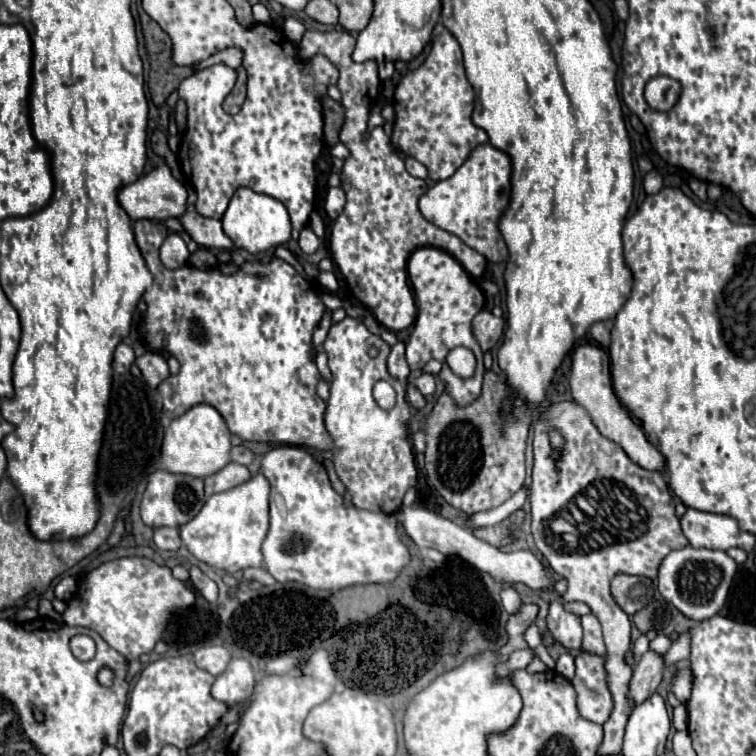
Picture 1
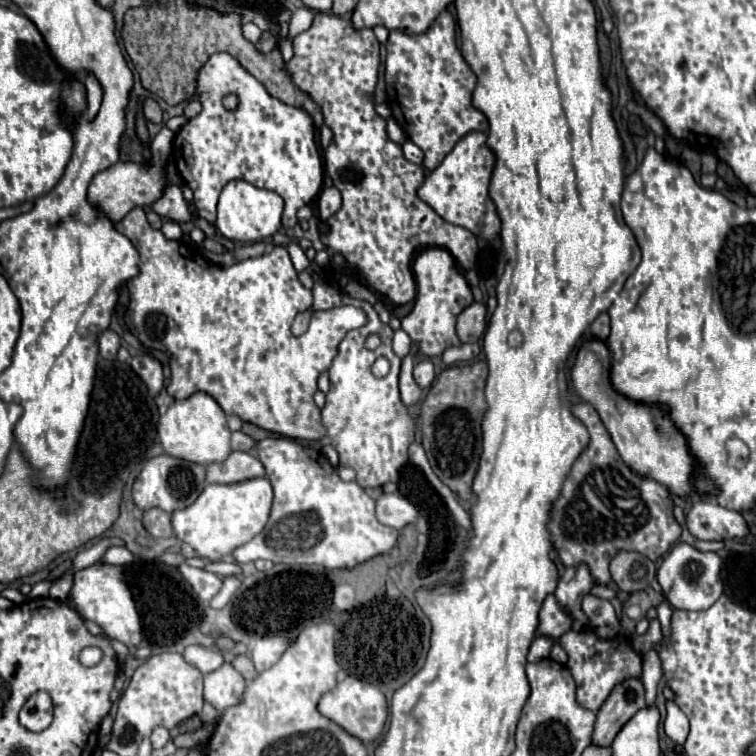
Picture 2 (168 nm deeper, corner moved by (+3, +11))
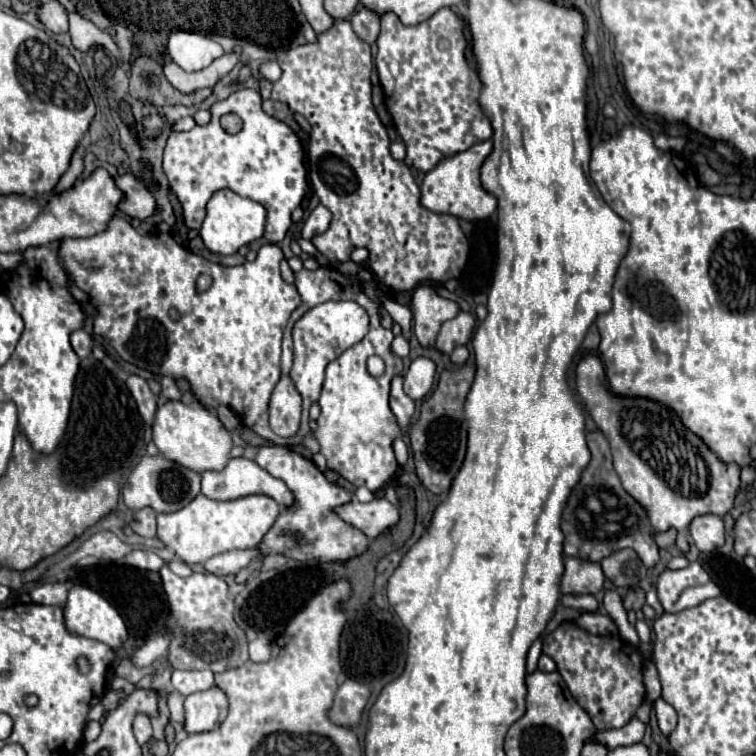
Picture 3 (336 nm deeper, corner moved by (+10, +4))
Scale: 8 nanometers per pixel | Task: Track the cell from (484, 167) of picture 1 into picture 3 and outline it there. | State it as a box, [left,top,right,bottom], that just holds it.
[421,140,497,222]

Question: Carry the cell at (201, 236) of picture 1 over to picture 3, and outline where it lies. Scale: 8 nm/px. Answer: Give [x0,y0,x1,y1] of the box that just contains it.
[115,174,157,220]

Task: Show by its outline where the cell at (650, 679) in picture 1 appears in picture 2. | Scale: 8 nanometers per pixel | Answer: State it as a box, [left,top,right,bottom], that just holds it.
[592,679,644,747]

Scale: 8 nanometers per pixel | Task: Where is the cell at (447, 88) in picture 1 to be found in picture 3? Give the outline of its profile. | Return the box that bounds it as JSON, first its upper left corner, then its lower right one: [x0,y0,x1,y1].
[375,8,491,172]

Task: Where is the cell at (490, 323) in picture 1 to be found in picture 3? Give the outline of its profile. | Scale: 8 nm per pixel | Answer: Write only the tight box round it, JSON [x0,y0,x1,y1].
[437,312,475,354]

